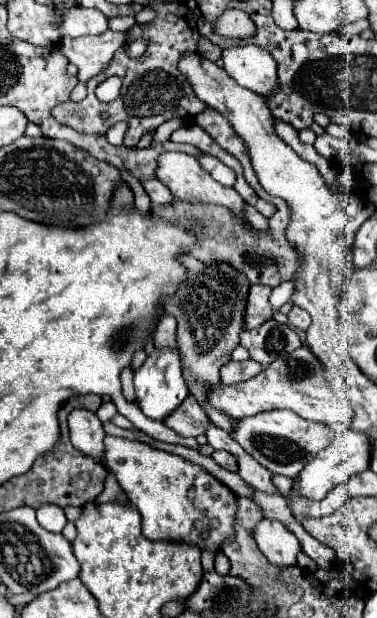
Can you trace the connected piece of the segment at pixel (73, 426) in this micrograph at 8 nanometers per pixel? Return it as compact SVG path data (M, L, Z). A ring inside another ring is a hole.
M73 410L69 414L69 430L71 430L71 444L85 456L95 458L95 462L103 466L105 430L101 420L89 410Z

